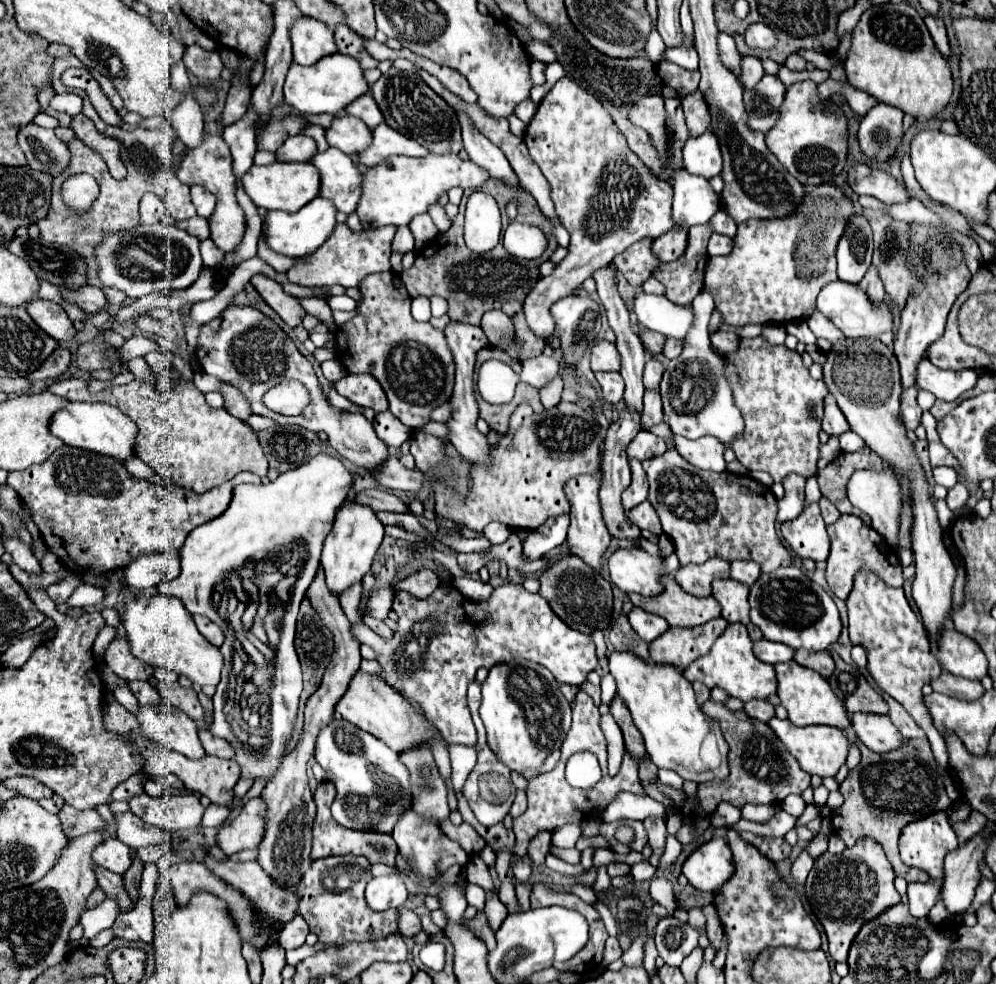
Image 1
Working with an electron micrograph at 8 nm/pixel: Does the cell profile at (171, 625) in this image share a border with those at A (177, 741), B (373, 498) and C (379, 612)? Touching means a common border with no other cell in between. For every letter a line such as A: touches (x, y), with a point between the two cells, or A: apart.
A: apart
B: apart
C: apart

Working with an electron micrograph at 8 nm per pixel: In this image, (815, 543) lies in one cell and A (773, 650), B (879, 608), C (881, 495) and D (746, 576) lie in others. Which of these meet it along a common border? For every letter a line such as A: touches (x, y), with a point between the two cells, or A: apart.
A: apart
B: apart
C: apart
D: apart

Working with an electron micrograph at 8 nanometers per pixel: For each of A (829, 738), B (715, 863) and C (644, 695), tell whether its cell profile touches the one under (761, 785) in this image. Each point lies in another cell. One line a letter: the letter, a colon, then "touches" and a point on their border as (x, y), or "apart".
A: touches (787, 749)
B: apart
C: touches (725, 740)

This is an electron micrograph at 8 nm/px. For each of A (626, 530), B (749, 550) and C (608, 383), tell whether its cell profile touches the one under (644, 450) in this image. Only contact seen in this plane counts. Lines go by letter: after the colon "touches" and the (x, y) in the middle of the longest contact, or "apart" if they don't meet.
A: touches (629, 443)
B: touches (654, 456)
C: apart

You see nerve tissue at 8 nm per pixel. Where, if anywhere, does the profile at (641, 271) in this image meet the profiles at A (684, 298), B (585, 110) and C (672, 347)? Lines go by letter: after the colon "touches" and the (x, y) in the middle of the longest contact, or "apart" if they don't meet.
A: touches (656, 268)
B: touches (631, 245)
C: apart

